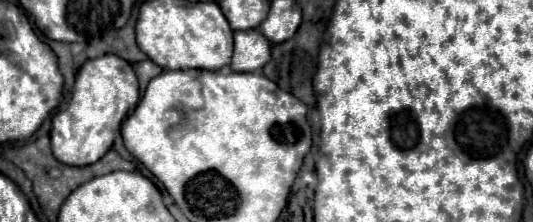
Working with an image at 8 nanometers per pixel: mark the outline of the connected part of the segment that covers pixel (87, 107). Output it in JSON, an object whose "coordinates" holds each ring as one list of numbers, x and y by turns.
{"coordinates":[[116,54,86,60,76,74,68,108,52,118,52,154,68,166,88,166,98,162,114,142,122,120,138,104,138,80,132,66]]}

